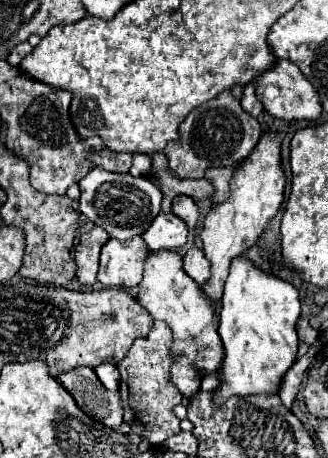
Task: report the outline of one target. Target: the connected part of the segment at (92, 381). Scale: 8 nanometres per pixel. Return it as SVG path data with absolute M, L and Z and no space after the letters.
M71 369L67 373L57 375L57 381L73 395L75 403L89 417L113 429L117 429L123 423L123 403L119 393L105 389L93 369Z

